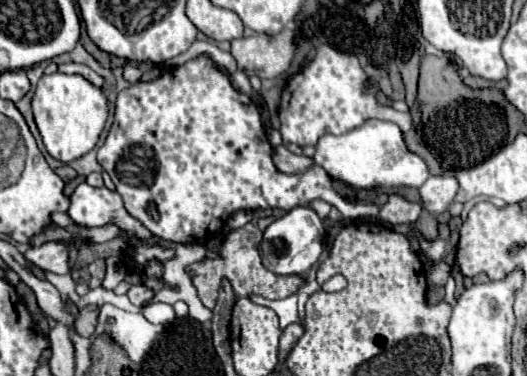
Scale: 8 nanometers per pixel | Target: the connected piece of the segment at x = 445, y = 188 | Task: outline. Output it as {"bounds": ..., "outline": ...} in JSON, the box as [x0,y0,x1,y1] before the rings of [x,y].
{"bounds":[419,176,459,216],"outline":[[[431,176],[419,188],[423,208],[433,216],[443,214],[453,202],[457,192],[459,192],[459,182],[453,176]]]}

